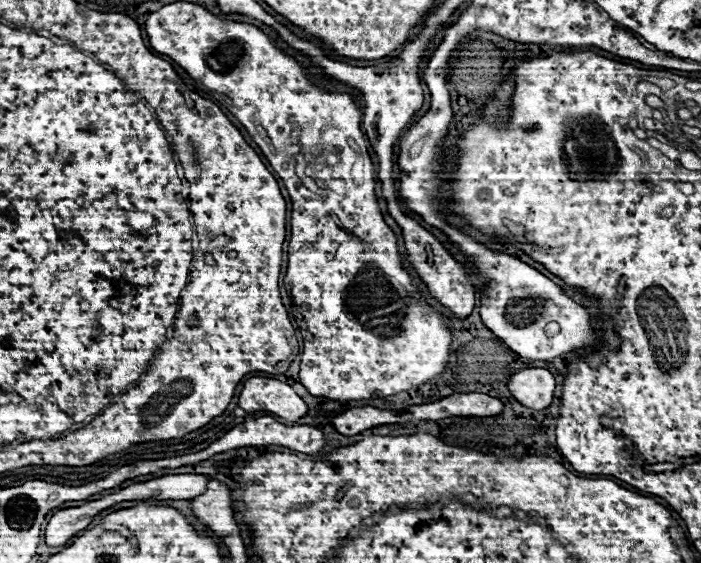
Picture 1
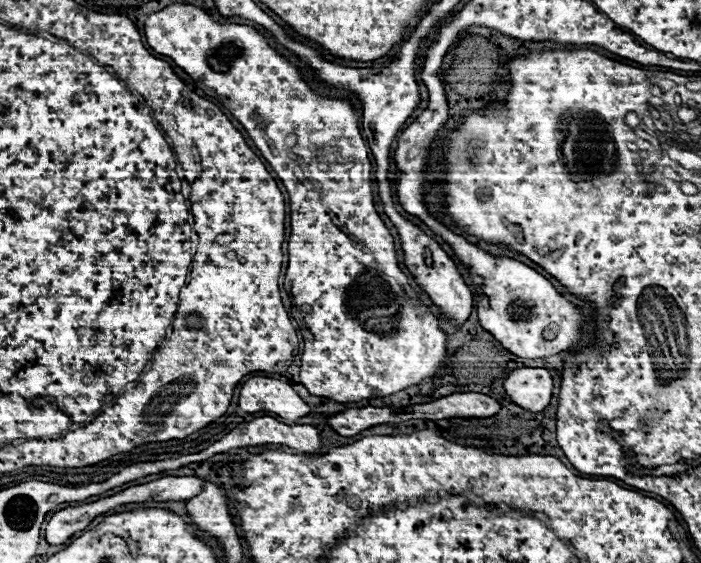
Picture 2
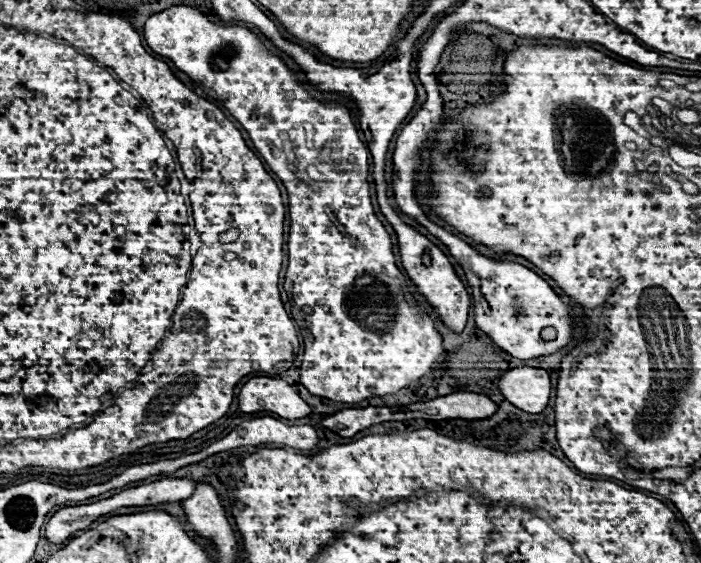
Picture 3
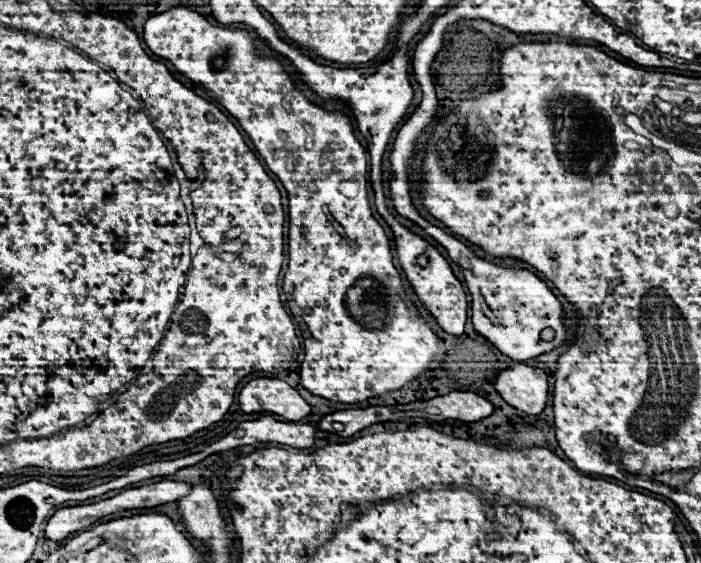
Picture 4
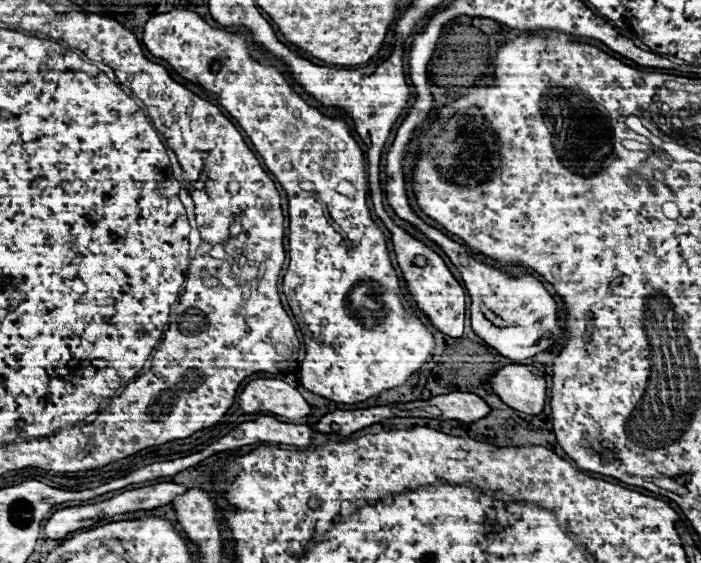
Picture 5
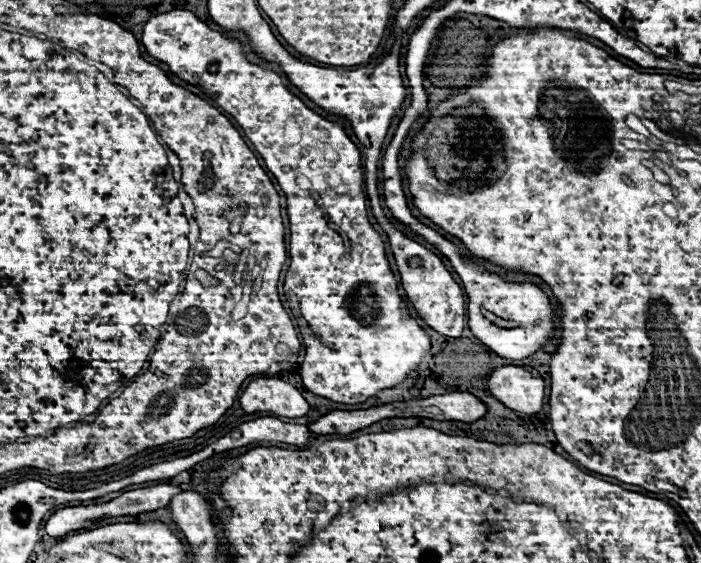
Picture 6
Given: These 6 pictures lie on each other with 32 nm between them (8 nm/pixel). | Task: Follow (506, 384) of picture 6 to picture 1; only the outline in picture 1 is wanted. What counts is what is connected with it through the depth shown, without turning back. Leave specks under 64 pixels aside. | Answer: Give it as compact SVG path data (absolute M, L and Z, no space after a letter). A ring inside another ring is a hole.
M526 368L510 378L508 390L520 404L532 410L544 410L552 404L556 380L546 368Z

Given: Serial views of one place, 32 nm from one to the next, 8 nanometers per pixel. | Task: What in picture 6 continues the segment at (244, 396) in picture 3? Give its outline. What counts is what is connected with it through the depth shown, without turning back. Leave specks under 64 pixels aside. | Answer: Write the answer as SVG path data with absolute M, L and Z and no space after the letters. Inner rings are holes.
M278 378L252 380L240 396L240 406L246 414L272 412L286 418L300 418L310 410L300 390Z

